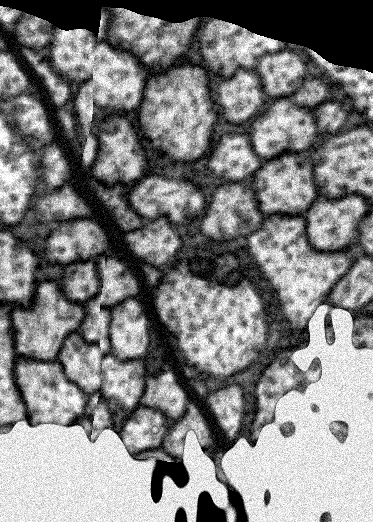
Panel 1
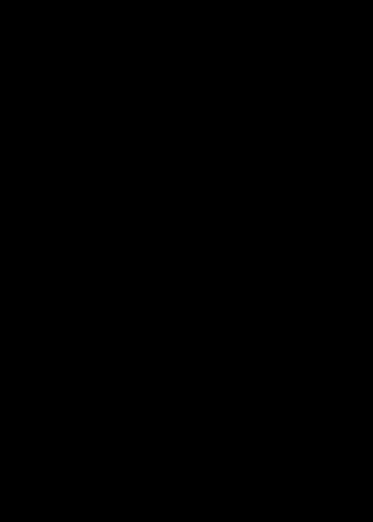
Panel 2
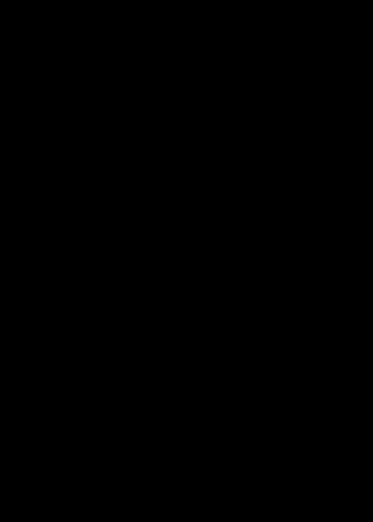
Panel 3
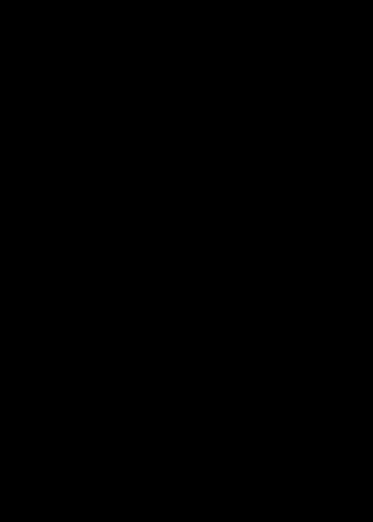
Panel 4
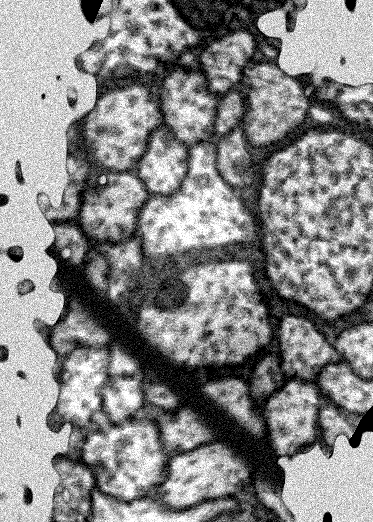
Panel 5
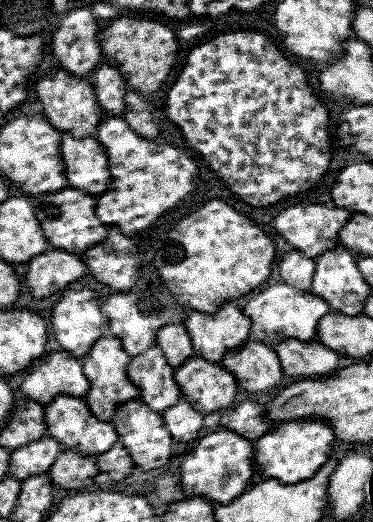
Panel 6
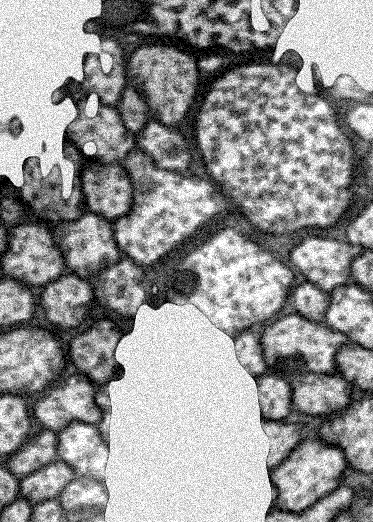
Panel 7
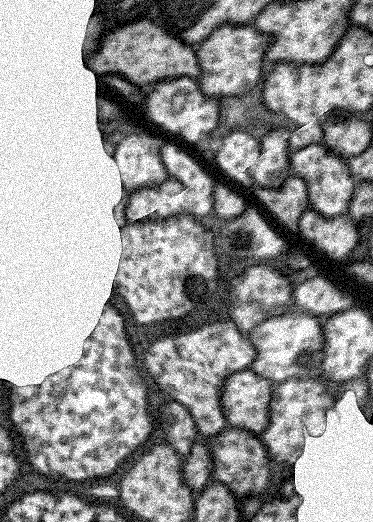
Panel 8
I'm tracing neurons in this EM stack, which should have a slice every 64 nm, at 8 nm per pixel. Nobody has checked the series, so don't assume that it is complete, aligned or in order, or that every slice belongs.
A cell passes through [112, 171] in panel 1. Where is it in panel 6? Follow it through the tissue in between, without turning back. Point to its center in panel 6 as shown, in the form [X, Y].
[60, 374]

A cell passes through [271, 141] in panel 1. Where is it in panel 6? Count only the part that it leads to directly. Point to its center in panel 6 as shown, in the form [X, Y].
[15, 236]

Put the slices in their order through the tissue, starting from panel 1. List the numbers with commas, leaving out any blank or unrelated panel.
1, 7, 5, 8, 6

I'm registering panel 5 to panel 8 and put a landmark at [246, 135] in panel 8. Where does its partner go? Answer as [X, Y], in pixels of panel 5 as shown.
[62, 417]

